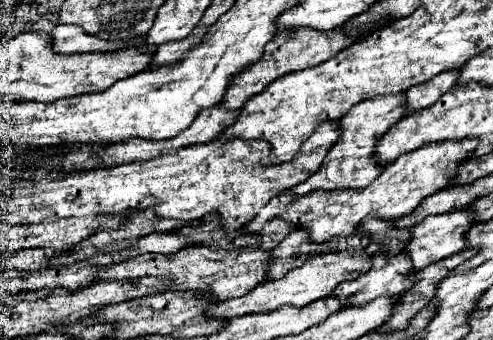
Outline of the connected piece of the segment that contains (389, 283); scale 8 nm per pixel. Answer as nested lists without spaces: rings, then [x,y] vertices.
[[[386,253],[376,259],[378,261],[374,261],[368,273],[336,287],[336,297],[348,301],[350,305],[366,305],[380,295],[396,295],[412,287],[414,267],[406,253],[400,253],[398,259],[388,257]]]

